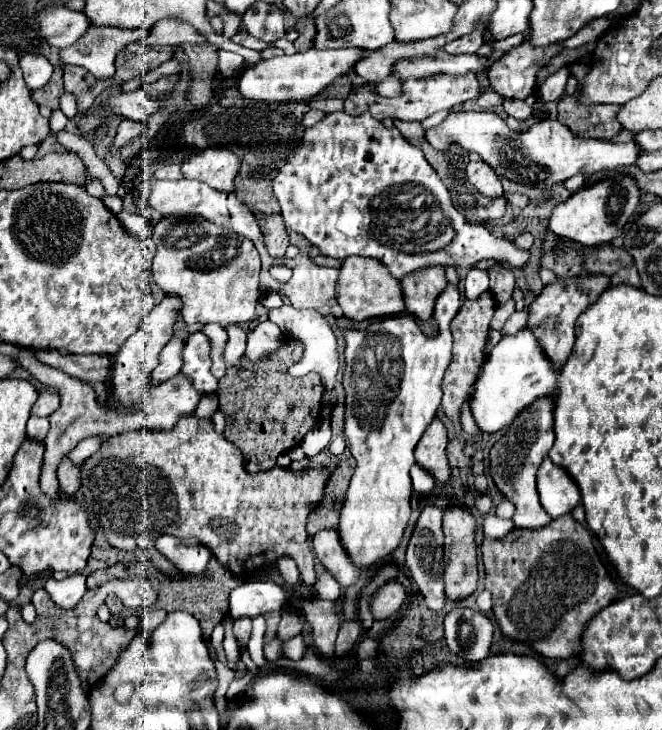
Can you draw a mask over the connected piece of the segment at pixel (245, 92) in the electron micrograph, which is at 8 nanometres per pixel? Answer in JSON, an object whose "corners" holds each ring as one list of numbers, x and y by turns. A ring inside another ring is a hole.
{"corners":[[339,48,339,50,309,50,295,52,291,56,261,60,257,66,247,66,239,78,239,92,243,98,265,100,265,102,289,102,289,100,311,100,337,76,347,74,359,60,369,56,371,50,363,48]]}

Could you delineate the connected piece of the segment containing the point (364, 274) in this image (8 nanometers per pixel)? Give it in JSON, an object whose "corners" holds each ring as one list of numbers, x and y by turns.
{"corners":[[349,256,343,260,339,282,337,282,337,302,343,308,343,314,351,320,397,316,405,312,401,282,389,274,389,270,381,260,375,260,375,258]]}

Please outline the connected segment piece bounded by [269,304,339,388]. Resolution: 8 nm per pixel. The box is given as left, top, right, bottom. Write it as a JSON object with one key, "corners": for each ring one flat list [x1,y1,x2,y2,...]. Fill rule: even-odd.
{"corners":[[283,304,279,308,269,310,269,320,275,322,283,330,283,334,301,342,303,348,305,348,301,359,295,365,292,365,288,372,293,377,300,377,308,372,317,372,321,376,325,388,333,388,335,374,339,370,339,358,337,358,337,340,335,340,335,334,331,330,329,322,327,322,327,318,317,310,295,310,293,306]]}

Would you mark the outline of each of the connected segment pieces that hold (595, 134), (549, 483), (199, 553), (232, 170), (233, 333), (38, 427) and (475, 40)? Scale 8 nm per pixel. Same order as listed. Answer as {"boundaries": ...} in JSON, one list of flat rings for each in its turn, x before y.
{"boundaries":[[[579,92,563,96,557,104,557,120,565,124,579,138,601,138,613,140,623,126,617,122,617,114,623,106,619,104,581,104]],[[549,458,543,460,537,472,537,490,543,508,551,518,571,512,581,502,575,480,567,474,565,468,553,464]],[[159,536,155,542,157,550,167,556,183,575,202,574,212,557,211,550,203,544,187,546,173,536]],[[203,148,181,166,181,172,189,180,199,180,221,192,235,190,235,178,241,162,229,148]],[[227,326,225,328,227,334,229,334,229,340,225,344,225,350,223,350,223,360,227,366,239,366,241,362,241,356,245,352,245,330,241,326]],[[31,416,29,422,27,422,27,438,29,440,37,440,37,442,45,442,47,428,49,428,49,422,45,418]],[[481,28,481,32,473,32,473,36,465,36,465,40,449,42,445,46,445,50,449,54,475,54,483,44,483,32,485,32,485,28]]]}

